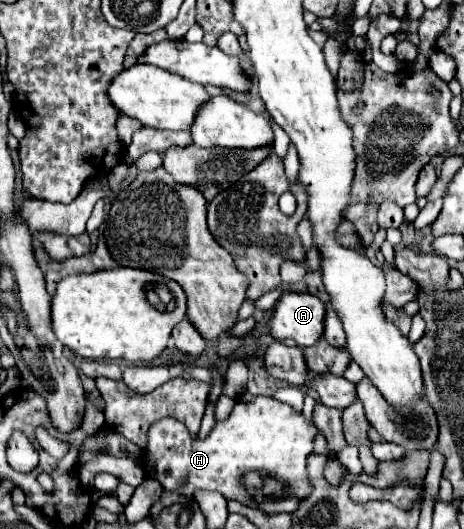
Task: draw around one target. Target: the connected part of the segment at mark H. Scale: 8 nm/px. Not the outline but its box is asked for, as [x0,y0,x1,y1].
[140,393,316,513]

